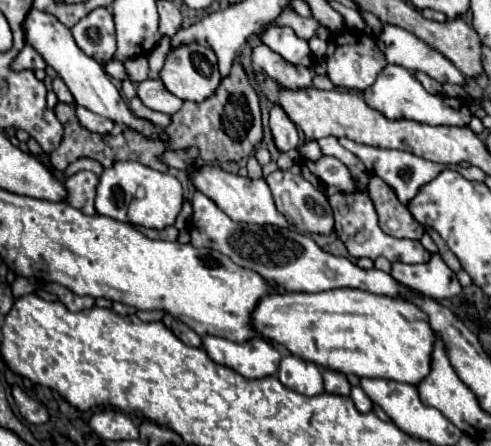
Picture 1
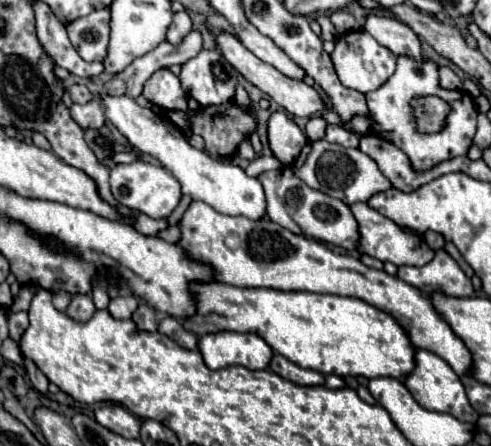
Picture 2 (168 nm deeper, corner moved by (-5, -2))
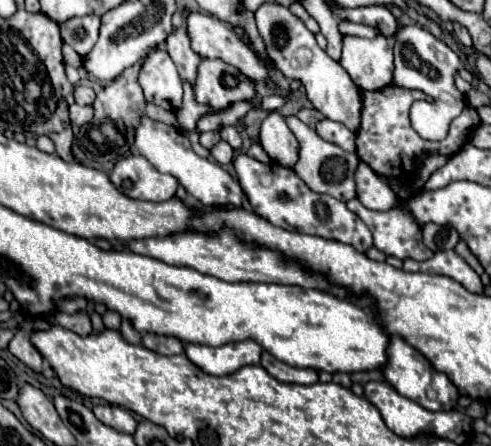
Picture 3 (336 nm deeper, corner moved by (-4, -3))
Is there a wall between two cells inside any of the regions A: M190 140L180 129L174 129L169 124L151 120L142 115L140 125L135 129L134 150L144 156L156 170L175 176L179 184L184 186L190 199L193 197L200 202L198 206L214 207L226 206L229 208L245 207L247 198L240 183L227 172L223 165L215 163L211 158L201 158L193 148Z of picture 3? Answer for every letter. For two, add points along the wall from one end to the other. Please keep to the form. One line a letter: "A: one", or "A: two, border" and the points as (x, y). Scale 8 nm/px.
A: one

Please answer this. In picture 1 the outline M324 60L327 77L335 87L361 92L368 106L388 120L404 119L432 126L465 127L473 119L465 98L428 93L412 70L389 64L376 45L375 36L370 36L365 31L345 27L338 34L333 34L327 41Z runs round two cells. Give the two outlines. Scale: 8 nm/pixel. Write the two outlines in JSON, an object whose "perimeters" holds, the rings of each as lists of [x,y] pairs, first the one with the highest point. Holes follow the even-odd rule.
{"perimeters":[[[[347,27],[329,38],[324,60],[327,77],[335,87],[354,90],[355,92],[361,92],[371,87],[382,69],[389,65],[386,56],[376,45],[375,36],[370,36],[365,31],[360,32]]],[[[386,65],[375,83],[361,91],[361,95],[369,107],[376,109],[388,120],[404,119],[432,126],[465,127],[473,119],[465,98],[428,93],[428,90],[424,89],[422,83],[415,77],[414,72],[401,65]]]]}

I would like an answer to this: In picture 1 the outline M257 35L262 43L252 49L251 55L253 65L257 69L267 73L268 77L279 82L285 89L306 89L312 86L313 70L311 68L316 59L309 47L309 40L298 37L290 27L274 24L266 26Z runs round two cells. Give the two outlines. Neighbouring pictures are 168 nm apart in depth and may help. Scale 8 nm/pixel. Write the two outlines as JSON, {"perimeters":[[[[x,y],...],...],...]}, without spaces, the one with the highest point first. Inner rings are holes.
{"perimeters":[[[[271,24],[257,35],[262,43],[294,65],[312,68],[316,62],[309,47],[309,40],[298,37],[290,27]]],[[[264,43],[252,49],[251,58],[257,69],[267,73],[268,77],[279,82],[285,89],[306,89],[312,86],[313,70],[311,68],[286,61]]]]}

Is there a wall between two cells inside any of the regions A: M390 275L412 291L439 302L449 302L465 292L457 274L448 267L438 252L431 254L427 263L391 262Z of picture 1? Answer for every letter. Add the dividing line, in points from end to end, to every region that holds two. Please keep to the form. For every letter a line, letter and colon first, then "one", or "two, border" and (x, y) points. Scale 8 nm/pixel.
A: one

